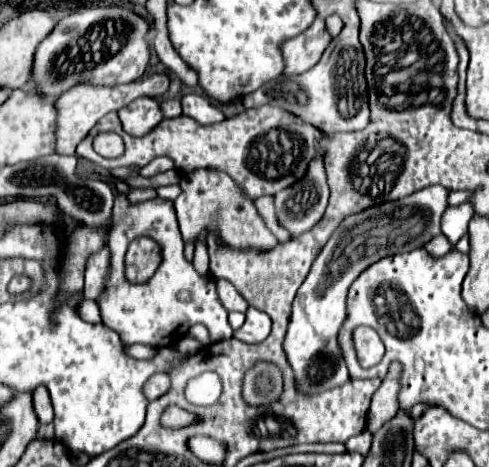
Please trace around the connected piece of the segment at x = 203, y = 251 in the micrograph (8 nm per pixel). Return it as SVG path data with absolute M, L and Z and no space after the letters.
M197 242L195 244L195 258L193 258L193 266L201 276L209 276L209 256L207 256L207 246Z

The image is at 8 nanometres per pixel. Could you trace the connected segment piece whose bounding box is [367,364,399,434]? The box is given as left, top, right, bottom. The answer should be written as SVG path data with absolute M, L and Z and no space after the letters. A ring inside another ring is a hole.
M399 364L391 366L389 376L383 380L377 394L373 396L371 410L369 410L369 416L367 416L367 430L371 434L375 434L399 410L399 402L397 402L399 384L397 384L397 378L399 378Z

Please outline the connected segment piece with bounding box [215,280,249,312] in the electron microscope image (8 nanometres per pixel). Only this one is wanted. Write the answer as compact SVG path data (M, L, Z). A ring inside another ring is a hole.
M215 280L215 286L217 286L217 296L219 296L219 302L223 304L223 308L227 312L245 312L249 308L249 304L237 294L237 290L227 282L227 280Z

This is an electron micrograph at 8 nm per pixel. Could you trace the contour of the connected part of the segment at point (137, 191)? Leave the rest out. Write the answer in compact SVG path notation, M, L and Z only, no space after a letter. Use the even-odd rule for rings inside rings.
M133 188L133 190L129 190L129 194L127 194L127 198L129 198L131 202L145 202L145 200L155 198L155 196L157 196L155 188L145 188L145 190L141 190L141 188Z

